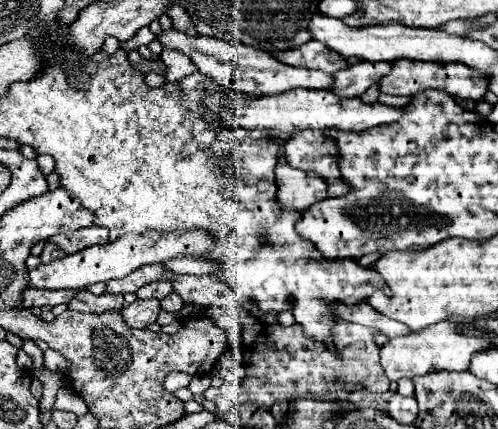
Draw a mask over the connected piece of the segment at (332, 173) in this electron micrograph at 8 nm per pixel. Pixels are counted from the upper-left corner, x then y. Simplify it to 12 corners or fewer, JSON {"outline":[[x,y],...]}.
{"outline":[[297,130],[285,142],[293,168],[317,172],[329,196],[345,196],[337,148],[323,132]]}

